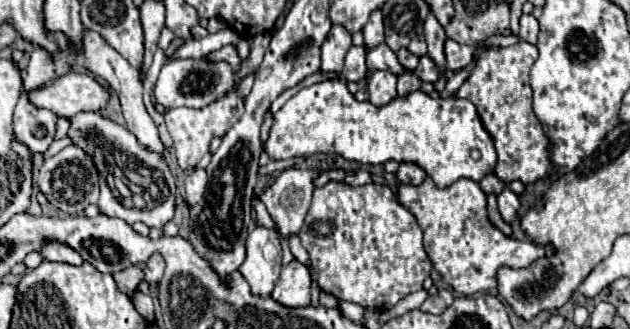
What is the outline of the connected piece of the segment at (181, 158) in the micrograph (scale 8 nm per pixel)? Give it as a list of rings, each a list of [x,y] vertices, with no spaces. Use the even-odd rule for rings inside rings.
[[[230,93],[230,95],[226,95],[226,99],[220,99],[218,103],[212,103],[210,107],[204,107],[204,109],[198,109],[198,111],[186,109],[186,107],[170,109],[164,115],[164,119],[166,119],[166,127],[168,127],[172,141],[174,141],[178,165],[182,169],[196,167],[200,163],[200,159],[208,153],[212,137],[226,135],[228,129],[242,117],[242,113],[244,113],[244,101],[236,93]]]

